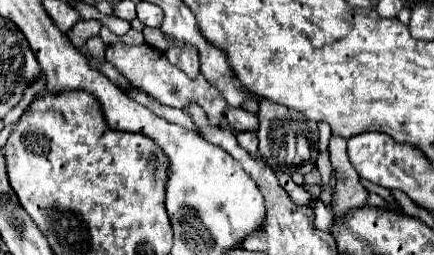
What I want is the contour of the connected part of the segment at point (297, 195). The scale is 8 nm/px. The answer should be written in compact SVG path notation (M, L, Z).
M275 172L275 176L279 178L279 182L281 182L281 186L287 190L287 194L291 196L291 200L295 202L295 204L301 204L301 206L309 206L311 202L313 202L313 196L309 194L309 192L305 192L303 190L303 186L299 186L299 184L295 184L293 180L291 180L291 176L289 174L285 174L285 172Z

